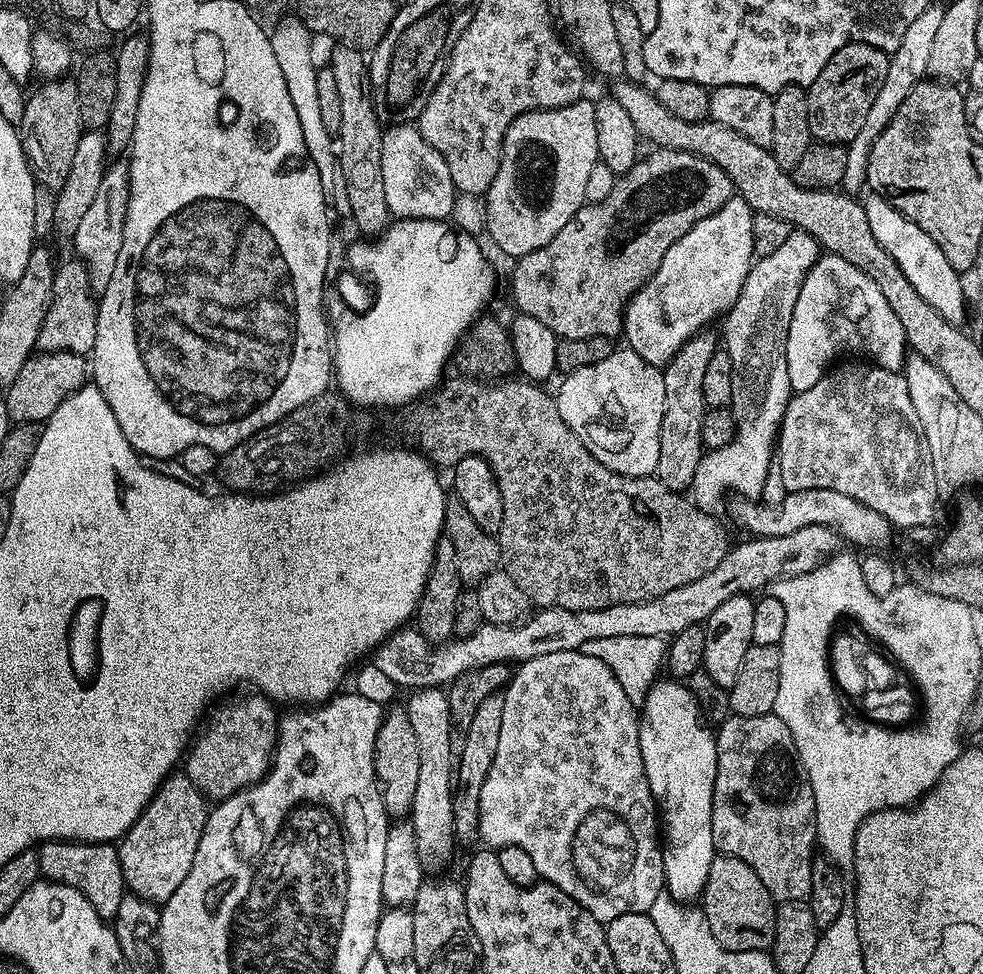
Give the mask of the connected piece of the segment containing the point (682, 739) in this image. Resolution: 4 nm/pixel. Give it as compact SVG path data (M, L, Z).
M676 678L657 679L652 685L652 689L648 692L648 697L644 700L640 717L640 745L642 746L642 762L646 766L646 778L650 782L650 790L652 796L656 799L656 807L658 809L659 819L662 821L662 836L666 843L663 845L664 854L664 887L667 895L671 896L677 902L692 902L692 900L701 895L704 891L704 883L710 874L710 866L712 860L717 856L716 843L714 842L714 834L712 833L712 799L714 798L714 778L716 777L716 738L713 729L708 729L705 717L702 715L698 702L694 698L694 694L687 686L687 683L681 682Z

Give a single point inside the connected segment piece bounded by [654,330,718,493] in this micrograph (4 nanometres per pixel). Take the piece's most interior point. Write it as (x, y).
(680, 448)

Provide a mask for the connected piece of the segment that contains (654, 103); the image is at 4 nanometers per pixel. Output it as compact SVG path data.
M627 78L613 84L616 85L610 88L610 95L626 110L626 114L630 114L630 122L634 122L637 133L643 139L645 136L656 148L689 152L704 160L714 162L714 166L721 168L730 178L733 189L752 207L753 213L764 212L768 216L777 216L787 220L789 225L795 226L799 231L809 232L820 243L821 249L827 250L833 256L840 256L846 262L858 266L858 270L862 270L868 275L878 286L878 290L882 290L882 298L886 298L886 302L890 302L890 310L894 310L894 314L909 312L910 335L907 337L906 344L915 355L932 354L932 352L936 352L936 348L942 348L942 342L946 336L946 326L944 326L946 318L942 318L942 314L938 314L938 310L934 310L934 306L930 306L930 302L926 302L922 298L922 294L918 294L918 290L914 290L914 286L910 286L906 274L902 274L902 270L898 268L898 262L894 262L894 258L890 258L890 254L886 254L886 250L882 250L882 246L878 246L874 233L870 230L870 222L866 222L866 210L863 203L852 197L855 195L845 194L840 190L799 188L793 182L791 175L784 172L782 166L778 166L771 151L750 142L750 138L746 138L746 134L738 134L738 130L730 130L730 126L722 126L722 122L711 118L698 122L686 122L682 118L670 114L670 110L666 110L666 106L662 106L662 102L658 102L655 91L648 89L647 92L646 89L640 88L644 86Z

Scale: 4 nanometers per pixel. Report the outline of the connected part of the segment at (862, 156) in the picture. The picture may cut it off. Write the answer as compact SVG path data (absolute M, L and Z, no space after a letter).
M934 2L926 10L922 10L922 14L918 14L918 18L914 18L914 22L906 30L902 42L898 42L898 50L894 50L889 55L886 82L882 82L882 90L878 90L878 98L874 98L866 114L866 123L862 125L862 130L858 130L856 137L846 146L848 153L843 182L845 189L856 190L852 188L858 187L859 184L863 185L867 181L868 155L872 149L872 143L876 141L878 134L882 134L884 127L892 121L894 114L898 114L898 106L906 102L906 94L910 94L912 87L929 75L930 54L934 47L934 38L938 35L944 17L944 10L945 5L940 2Z

